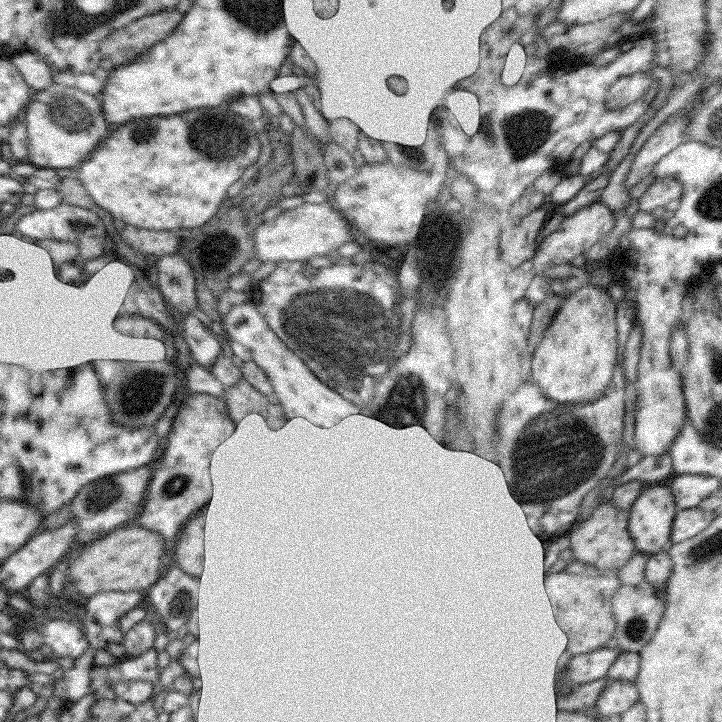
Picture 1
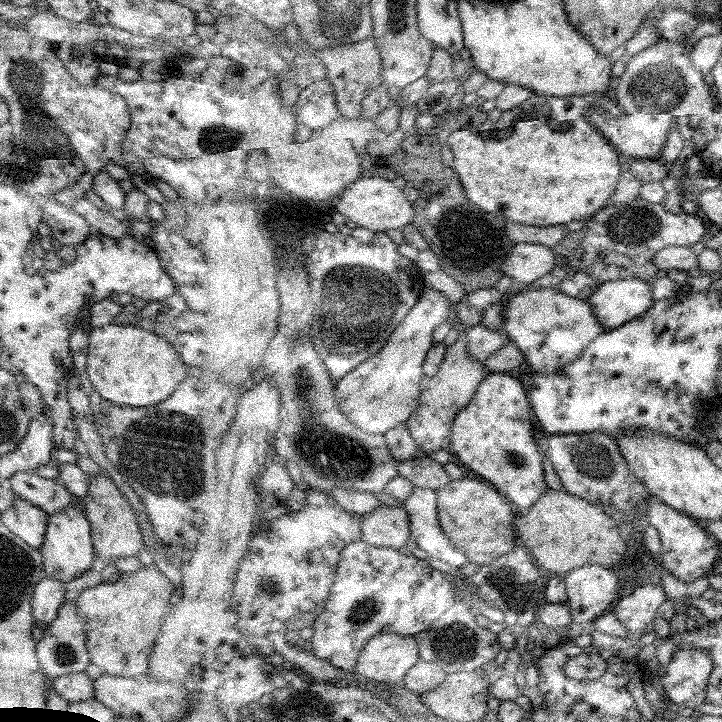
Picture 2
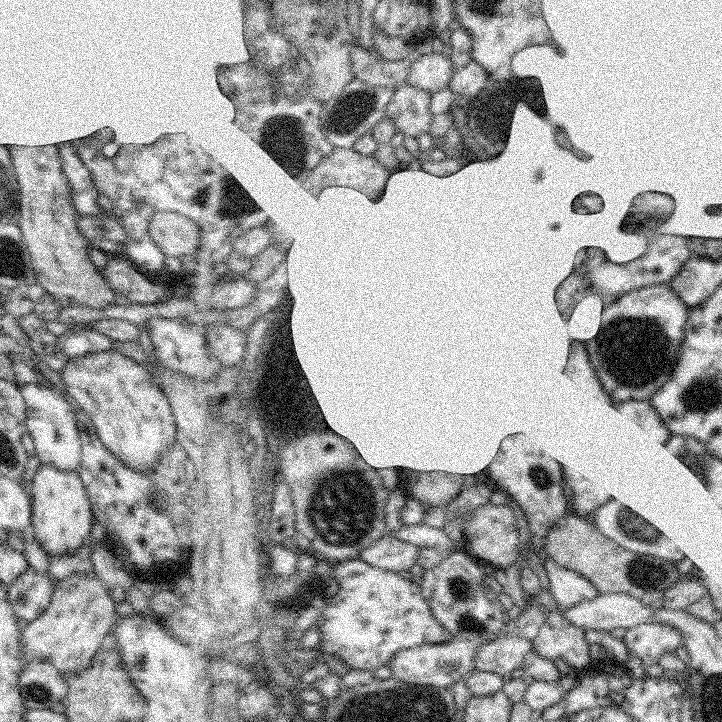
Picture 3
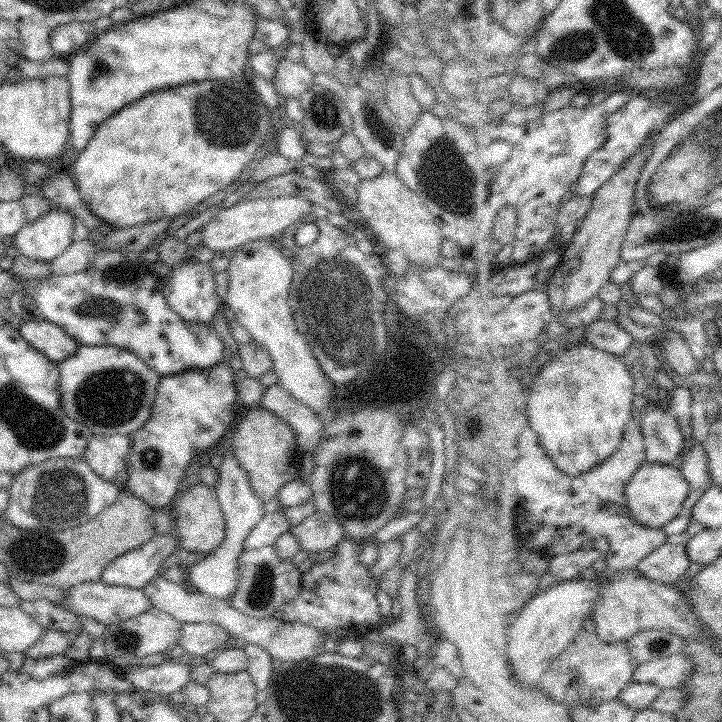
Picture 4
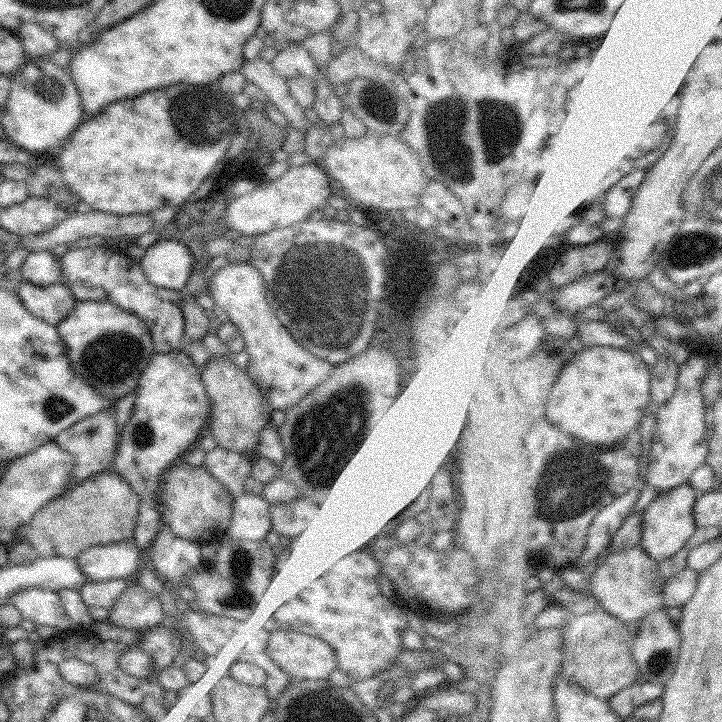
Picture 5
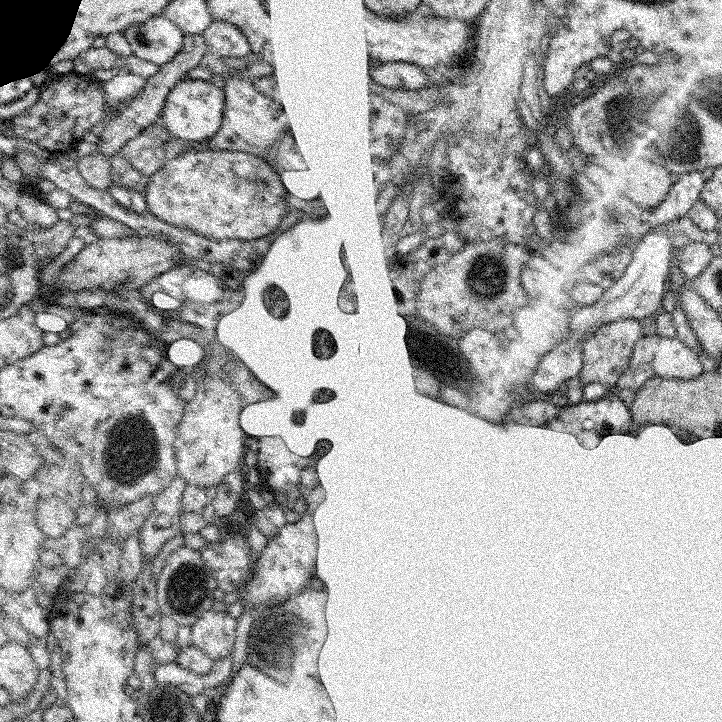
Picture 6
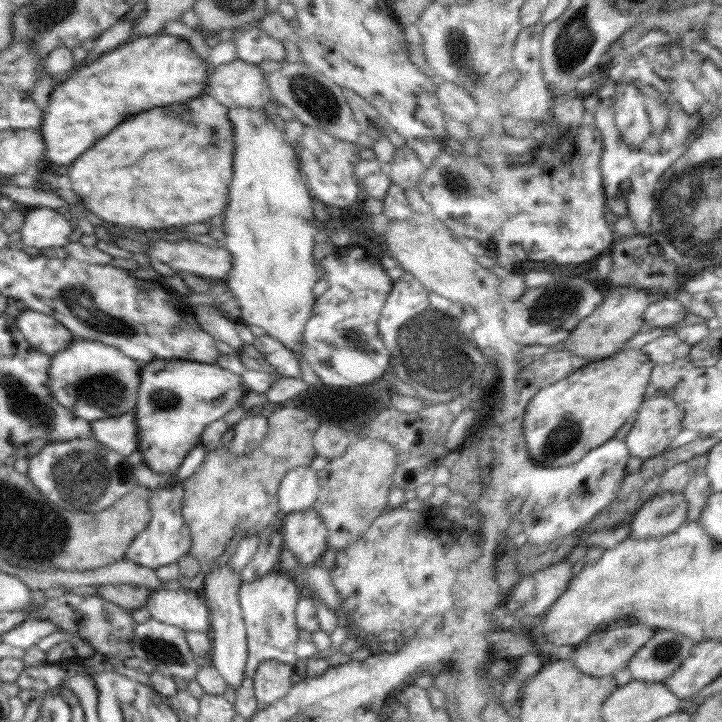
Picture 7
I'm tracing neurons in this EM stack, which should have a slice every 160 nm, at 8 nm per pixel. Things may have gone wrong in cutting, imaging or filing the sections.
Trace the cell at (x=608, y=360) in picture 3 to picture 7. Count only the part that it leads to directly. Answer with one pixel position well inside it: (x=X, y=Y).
(x=95, y=380)

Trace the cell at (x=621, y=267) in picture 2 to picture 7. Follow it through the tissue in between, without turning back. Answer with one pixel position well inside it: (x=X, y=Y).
(x=46, y=228)

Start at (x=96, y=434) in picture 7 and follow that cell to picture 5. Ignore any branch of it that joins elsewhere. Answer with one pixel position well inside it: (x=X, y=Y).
(x=92, y=441)

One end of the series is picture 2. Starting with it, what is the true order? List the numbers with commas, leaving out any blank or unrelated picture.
2, 1, 5, 3, 4, 6, 7

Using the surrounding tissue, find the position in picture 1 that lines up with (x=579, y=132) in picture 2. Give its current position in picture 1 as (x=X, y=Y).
(x=120, y=142)

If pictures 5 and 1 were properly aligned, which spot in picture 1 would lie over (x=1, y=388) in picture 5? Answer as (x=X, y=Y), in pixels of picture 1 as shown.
(x=13, y=449)

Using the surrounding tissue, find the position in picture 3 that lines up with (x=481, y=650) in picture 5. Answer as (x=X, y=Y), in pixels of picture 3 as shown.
(x=232, y=655)

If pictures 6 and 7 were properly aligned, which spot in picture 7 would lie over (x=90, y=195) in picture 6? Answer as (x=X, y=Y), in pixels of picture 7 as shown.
(x=683, y=327)

